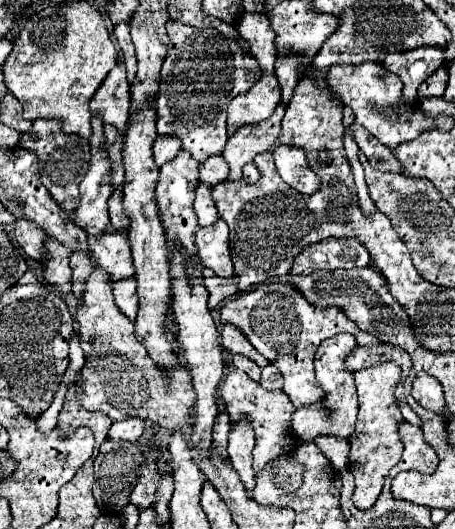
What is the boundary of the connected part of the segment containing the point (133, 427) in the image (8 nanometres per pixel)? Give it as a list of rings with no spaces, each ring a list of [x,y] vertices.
[[[127,418],[121,422],[113,422],[113,426],[107,432],[107,438],[115,442],[135,442],[141,434],[143,434],[143,420]]]

